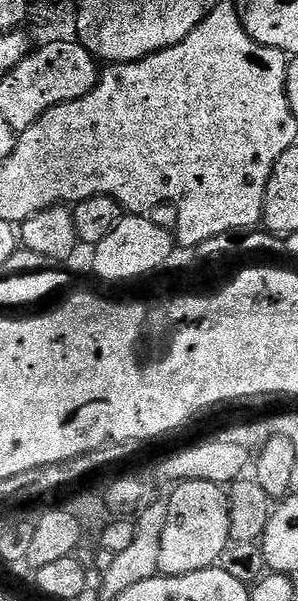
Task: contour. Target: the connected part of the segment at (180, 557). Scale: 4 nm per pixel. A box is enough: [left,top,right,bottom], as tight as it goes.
[159,480,231,576]

